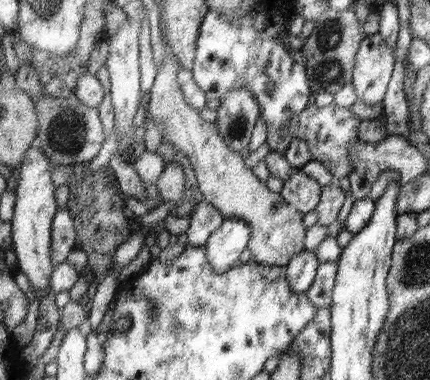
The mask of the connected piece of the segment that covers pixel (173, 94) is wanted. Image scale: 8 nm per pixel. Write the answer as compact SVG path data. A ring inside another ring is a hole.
M173 52L167 53L163 66L157 69L157 76L149 95L149 116L161 131L163 141L172 144L175 150L185 154L191 162L197 178L197 187L203 200L215 206L225 218L235 217L251 227L251 241L248 249L250 260L267 266L283 266L303 250L305 226L303 216L281 199L281 194L271 192L252 169L244 163L245 154L235 152L219 135L214 124L205 122L199 111L187 104L181 86L177 81L180 65Z

